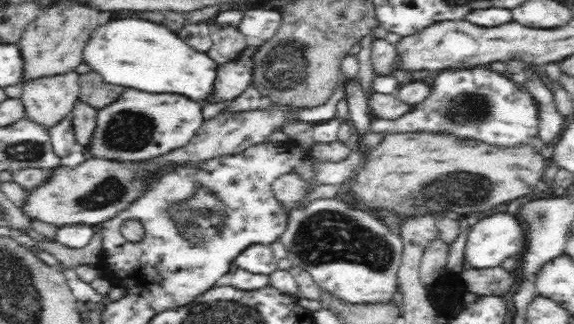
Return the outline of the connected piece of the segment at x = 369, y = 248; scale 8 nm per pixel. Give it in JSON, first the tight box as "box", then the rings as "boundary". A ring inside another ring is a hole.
{"box":[279,198,403,307],"boundary":[[[336,198],[313,201],[306,209],[296,210],[287,220],[286,230],[279,237],[286,249],[286,257],[291,259],[293,266],[307,271],[320,290],[329,290],[345,302],[366,307],[387,305],[393,301],[400,288],[398,273],[402,263],[403,240],[399,234],[393,234],[385,223],[365,211],[347,207]]]}

